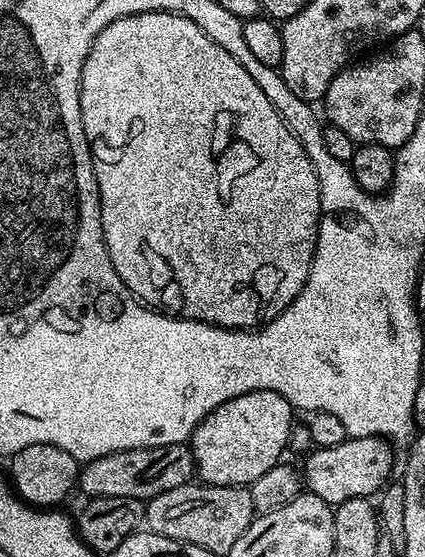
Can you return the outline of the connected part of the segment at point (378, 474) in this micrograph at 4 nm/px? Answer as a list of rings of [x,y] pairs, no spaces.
[[[349,437],[335,447],[314,448],[304,458],[304,488],[334,507],[342,505],[347,499],[372,498],[380,494],[390,480],[389,472],[393,469],[392,452],[394,450],[389,442],[380,437]]]

